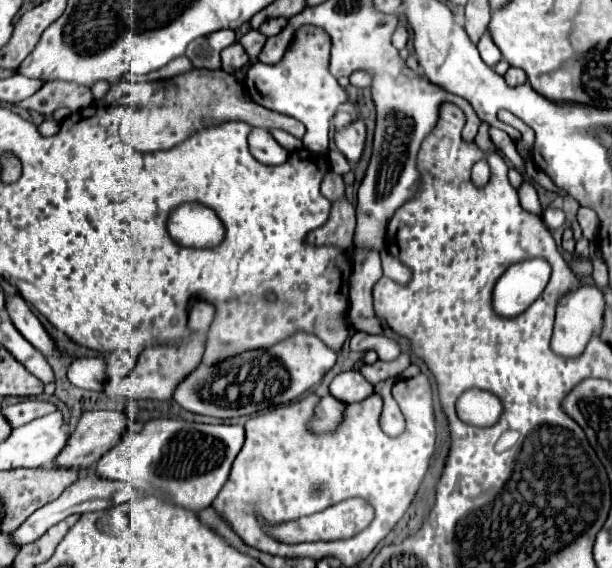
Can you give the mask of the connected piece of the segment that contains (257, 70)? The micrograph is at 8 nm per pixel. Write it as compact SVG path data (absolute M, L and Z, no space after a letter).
M304 27L296 35L296 41L292 41L292 49L288 49L280 63L276 65L254 63L248 69L244 81L254 103L302 121L306 125L306 135L302 139L304 147L316 153L328 151L328 129L332 117L336 115L338 105L348 101L346 89L342 89L338 81L328 73L328 53L330 53L328 35L322 29Z

